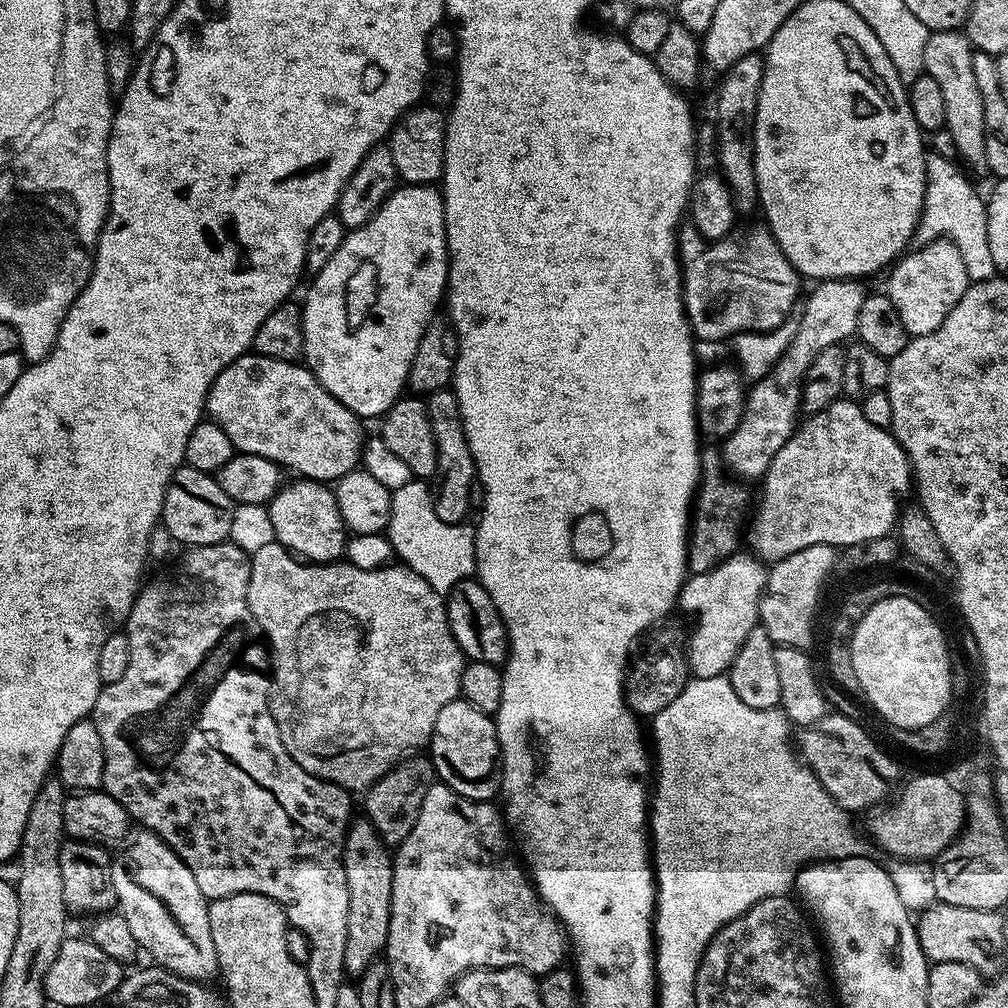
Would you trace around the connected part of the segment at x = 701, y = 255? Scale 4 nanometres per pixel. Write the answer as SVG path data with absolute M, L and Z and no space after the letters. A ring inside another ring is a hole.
M690 222L681 223L678 229L678 259L684 313L688 316L688 326L696 340L727 341L740 332L772 331L782 326L793 315L801 299L802 277L796 267L788 261L767 227L752 228L745 236L740 236L737 240L732 239L709 242L702 234L698 234L698 230Z

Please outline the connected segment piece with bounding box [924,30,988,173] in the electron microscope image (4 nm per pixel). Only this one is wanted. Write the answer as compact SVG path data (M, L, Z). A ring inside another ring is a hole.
M963 31L933 32L929 35L924 51L924 70L942 86L942 95L946 102L946 122L944 128L954 138L956 156L959 157L973 173L988 168L986 158L986 113L982 110L982 94L978 82L974 82L974 49L968 43Z

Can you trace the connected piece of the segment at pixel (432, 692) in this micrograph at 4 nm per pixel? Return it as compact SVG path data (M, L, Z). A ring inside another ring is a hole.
M275 542L262 547L257 552L251 553L250 559L252 561L252 569L250 570L248 601L253 614L286 612L286 616L294 618L296 616L294 608L286 608L288 602L294 602L296 606L300 606L300 608L308 610L310 614L314 614L316 618L320 618L320 664L316 660L316 664L312 666L316 670L308 670L306 672L306 682L320 682L320 706L318 706L318 702L316 702L316 706L310 706L308 710L306 710L306 706L288 706L288 710L302 710L302 712L296 712L294 716L288 718L288 720L296 720L294 726L280 731L281 734L286 734L284 745L292 746L288 752L294 758L294 762L298 762L298 766L302 766L309 774L316 776L319 780L329 780L332 784L338 784L341 788L349 790L355 790L355 788L367 790L374 781L382 778L382 774L386 774L409 754L423 749L420 747L423 744L425 747L431 741L434 722L438 722L438 714L442 714L442 706L446 706L451 700L455 700L460 696L460 683L462 682L462 670L466 663L466 657L464 651L458 646L458 642L448 625L448 606L445 597L441 593L434 591L430 586L430 582L426 582L426 578L414 574L399 562L386 564L384 567L375 568L374 570L358 570L358 566L347 562L313 564L297 558L287 548ZM292 732L294 734L296 732L314 732L312 734L314 736L314 742L312 742L314 750L296 750L294 744L290 744L290 742L296 742Z

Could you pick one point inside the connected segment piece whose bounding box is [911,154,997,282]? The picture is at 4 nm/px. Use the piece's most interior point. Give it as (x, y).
(952, 210)

